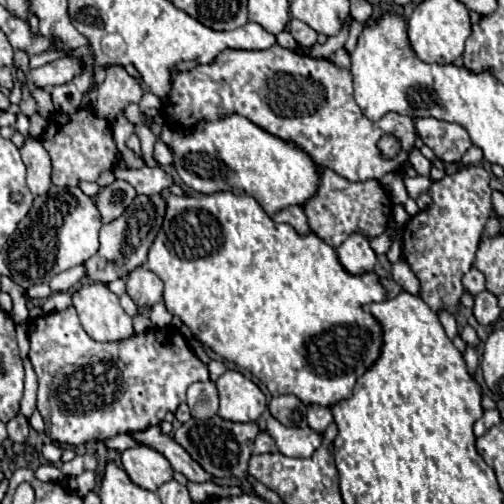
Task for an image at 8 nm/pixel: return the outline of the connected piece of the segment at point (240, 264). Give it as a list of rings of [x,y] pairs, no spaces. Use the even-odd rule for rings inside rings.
[[[214,192],[214,194],[200,194],[200,196],[168,196],[162,230],[156,234],[156,240],[152,242],[152,246],[148,250],[146,268],[152,270],[156,276],[160,276],[160,280],[164,282],[164,304],[166,304],[168,312],[178,316],[204,346],[208,346],[210,350],[214,350],[222,358],[234,362],[238,368],[250,370],[270,390],[272,396],[294,394],[304,404],[332,406],[338,400],[350,398],[356,380],[380,356],[382,328],[378,326],[378,322],[370,314],[366,314],[362,310],[364,304],[370,304],[376,300],[386,300],[386,290],[382,288],[378,276],[374,272],[366,272],[360,276],[348,274],[340,266],[338,256],[336,256],[332,246],[322,242],[316,234],[298,236],[290,224],[276,224],[252,196],[236,196],[232,192]]]

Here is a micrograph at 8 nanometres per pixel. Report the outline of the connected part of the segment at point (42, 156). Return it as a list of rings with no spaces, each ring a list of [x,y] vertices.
[[[26,140],[26,144],[20,150],[22,162],[28,170],[28,188],[34,196],[46,194],[50,190],[50,156],[46,154],[40,140]]]

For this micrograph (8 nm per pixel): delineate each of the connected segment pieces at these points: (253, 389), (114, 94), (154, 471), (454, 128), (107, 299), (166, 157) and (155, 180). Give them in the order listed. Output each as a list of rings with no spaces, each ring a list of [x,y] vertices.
[[[226,370],[216,382],[220,394],[218,414],[230,422],[256,422],[266,410],[260,388],[236,370]]]
[[[108,68],[106,80],[98,90],[98,102],[94,106],[94,114],[114,122],[114,118],[130,104],[142,100],[142,86],[132,76],[126,74],[124,68]]]
[[[136,446],[122,452],[122,466],[130,480],[140,488],[156,492],[158,486],[172,480],[172,466],[164,454],[148,446]]]
[[[418,118],[416,130],[422,136],[424,144],[442,162],[460,162],[460,158],[472,146],[466,130],[452,122],[442,122],[436,118]]]
[[[92,282],[80,288],[72,298],[82,328],[96,342],[116,342],[134,336],[132,318],[124,312],[118,296],[112,294],[106,284]]]
[[[158,140],[156,146],[154,146],[154,160],[156,160],[160,166],[172,164],[172,154],[170,154],[168,146],[166,146],[162,140]]]
[[[142,166],[138,170],[114,170],[116,178],[130,182],[138,194],[158,194],[162,188],[172,186],[172,176],[166,174],[160,166]]]

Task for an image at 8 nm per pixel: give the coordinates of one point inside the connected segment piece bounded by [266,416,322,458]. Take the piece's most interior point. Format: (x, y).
(290, 441)

